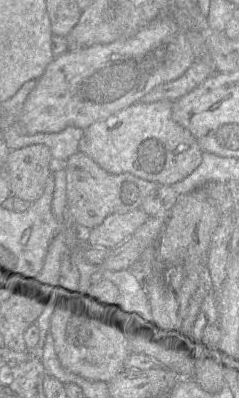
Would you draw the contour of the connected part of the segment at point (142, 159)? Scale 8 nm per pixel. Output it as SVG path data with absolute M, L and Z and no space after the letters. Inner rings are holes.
M174 101L138 102L84 130L79 151L111 174L131 173L159 185L173 185L202 162L203 150L189 130L172 118Z

